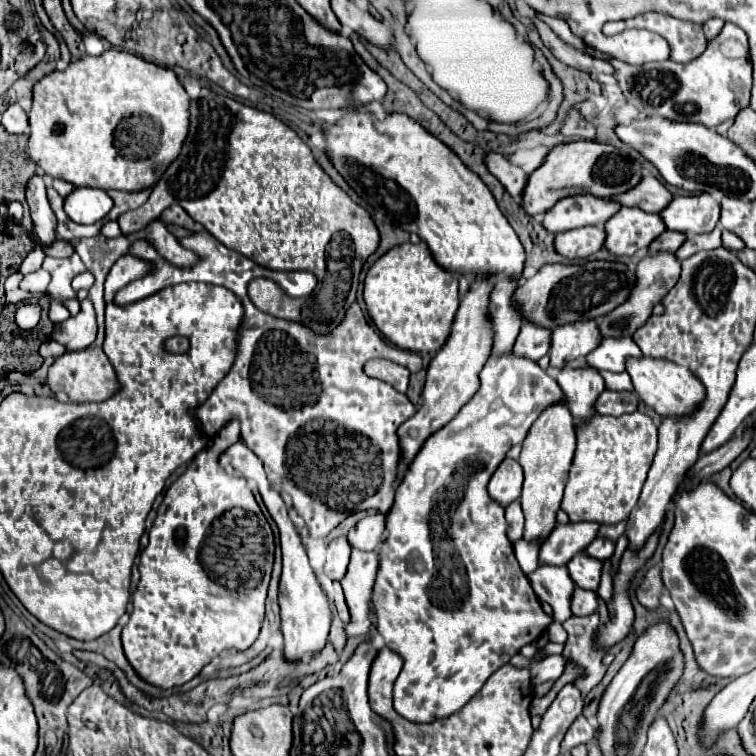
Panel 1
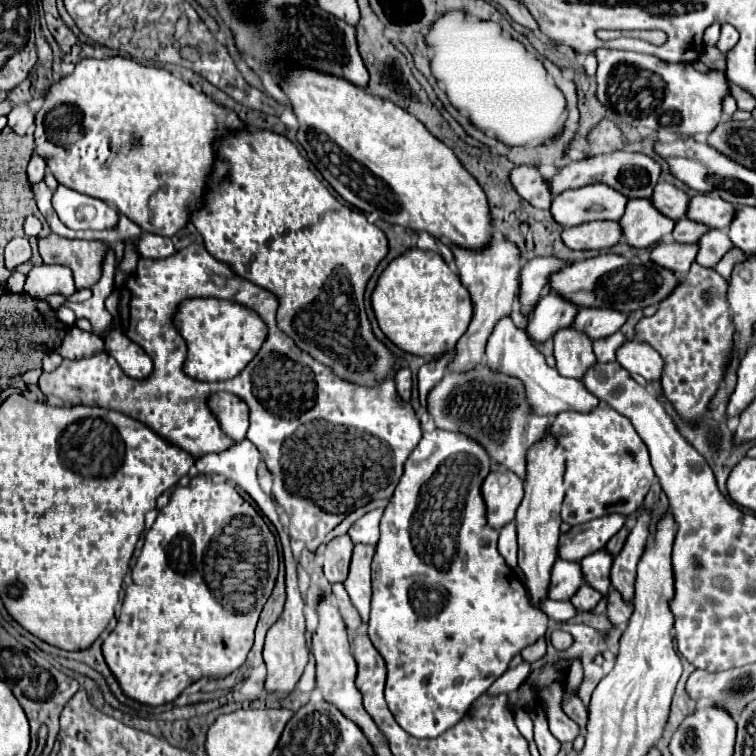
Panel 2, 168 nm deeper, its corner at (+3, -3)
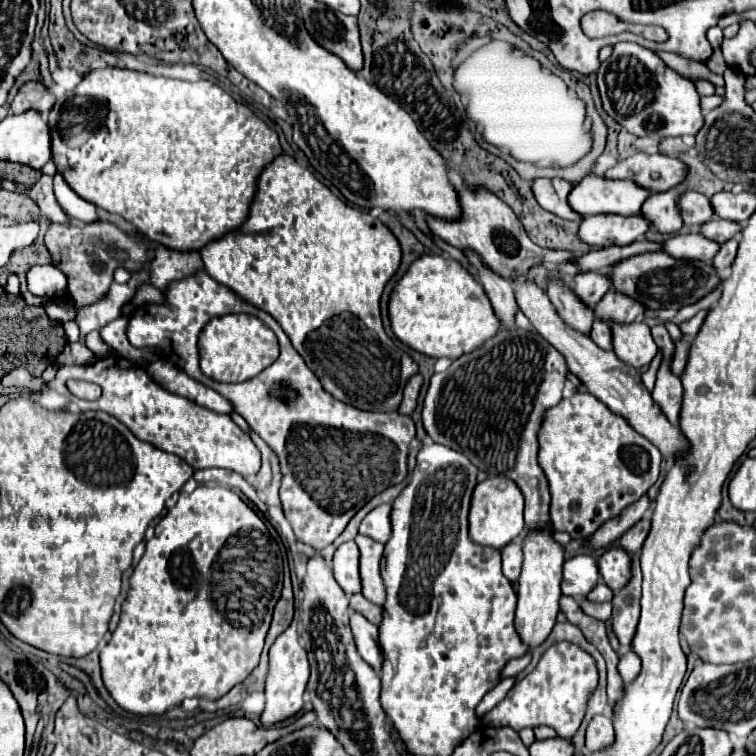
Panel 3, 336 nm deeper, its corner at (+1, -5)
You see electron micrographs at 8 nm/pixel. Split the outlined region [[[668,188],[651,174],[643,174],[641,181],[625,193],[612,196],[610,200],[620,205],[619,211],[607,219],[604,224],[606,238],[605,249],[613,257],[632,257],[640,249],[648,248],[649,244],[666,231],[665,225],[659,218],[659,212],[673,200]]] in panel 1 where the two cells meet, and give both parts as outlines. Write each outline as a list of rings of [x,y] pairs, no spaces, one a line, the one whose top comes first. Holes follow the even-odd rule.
[[[643,174],[641,181],[625,193],[612,196],[620,206],[638,207],[646,213],[659,214],[673,200],[668,188],[651,174]]]
[[[620,206],[619,211],[607,219],[604,224],[606,238],[605,249],[613,257],[632,257],[640,249],[648,248],[649,244],[666,231],[665,225],[658,214],[646,213],[638,207]]]

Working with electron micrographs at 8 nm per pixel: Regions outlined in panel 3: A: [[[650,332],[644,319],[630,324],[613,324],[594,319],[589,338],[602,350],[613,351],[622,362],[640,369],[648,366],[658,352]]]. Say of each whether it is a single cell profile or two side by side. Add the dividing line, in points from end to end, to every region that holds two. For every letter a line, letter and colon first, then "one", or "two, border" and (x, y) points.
A: two, border (610, 323), (611, 337), (613, 350)

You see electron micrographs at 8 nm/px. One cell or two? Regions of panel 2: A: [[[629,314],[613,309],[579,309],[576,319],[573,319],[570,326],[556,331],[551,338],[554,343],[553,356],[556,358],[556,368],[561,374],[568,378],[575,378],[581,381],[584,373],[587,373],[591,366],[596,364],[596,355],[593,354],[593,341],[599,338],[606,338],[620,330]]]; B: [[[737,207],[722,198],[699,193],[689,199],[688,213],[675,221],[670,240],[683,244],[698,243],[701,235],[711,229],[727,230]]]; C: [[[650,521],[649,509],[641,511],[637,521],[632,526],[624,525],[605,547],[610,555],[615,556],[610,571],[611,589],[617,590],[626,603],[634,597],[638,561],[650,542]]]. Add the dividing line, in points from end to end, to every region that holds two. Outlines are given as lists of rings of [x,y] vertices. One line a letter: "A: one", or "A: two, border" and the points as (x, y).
A: two, border (570, 325), (583, 331), (592, 341)
B: two, border (684, 217), (701, 221), (711, 228)
C: two, border (631, 526), (621, 549), (615, 557)

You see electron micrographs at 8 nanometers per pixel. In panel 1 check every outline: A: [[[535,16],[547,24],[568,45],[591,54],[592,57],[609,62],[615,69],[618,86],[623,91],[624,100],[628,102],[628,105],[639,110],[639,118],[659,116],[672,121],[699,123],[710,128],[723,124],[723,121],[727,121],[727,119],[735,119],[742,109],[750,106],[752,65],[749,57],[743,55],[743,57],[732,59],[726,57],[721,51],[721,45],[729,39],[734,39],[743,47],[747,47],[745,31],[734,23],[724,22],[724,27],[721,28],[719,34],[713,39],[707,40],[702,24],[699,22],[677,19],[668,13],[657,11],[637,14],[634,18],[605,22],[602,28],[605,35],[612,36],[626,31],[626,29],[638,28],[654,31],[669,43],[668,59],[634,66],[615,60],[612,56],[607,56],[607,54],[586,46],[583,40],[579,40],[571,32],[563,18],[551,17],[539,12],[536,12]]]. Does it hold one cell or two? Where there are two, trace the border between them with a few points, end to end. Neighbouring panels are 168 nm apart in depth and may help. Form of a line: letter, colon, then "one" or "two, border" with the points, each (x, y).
A: two, border (708, 40), (702, 52), (689, 62), (676, 62), (668, 58)

